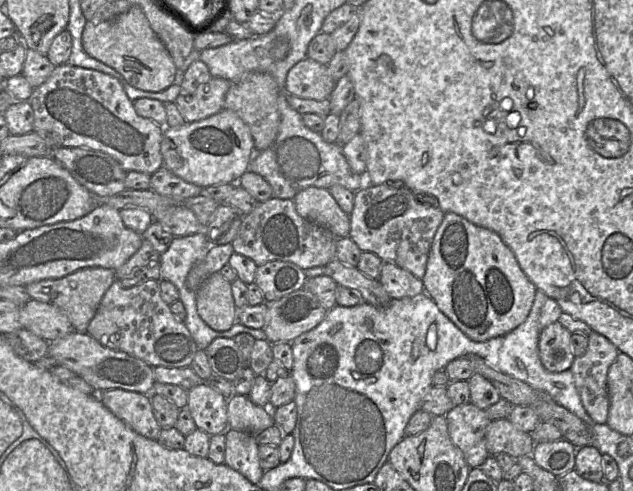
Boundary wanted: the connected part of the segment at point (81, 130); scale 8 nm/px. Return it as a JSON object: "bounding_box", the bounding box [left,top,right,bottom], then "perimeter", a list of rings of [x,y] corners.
{"bounding_box":[28,63,163,175],"perimeter":[[[67,63],[55,66],[49,78],[33,89],[28,102],[34,112],[33,131],[53,148],[84,147],[101,151],[115,159],[126,172],[137,171],[152,175],[163,166],[163,127],[138,115],[120,82],[108,74]]]}

